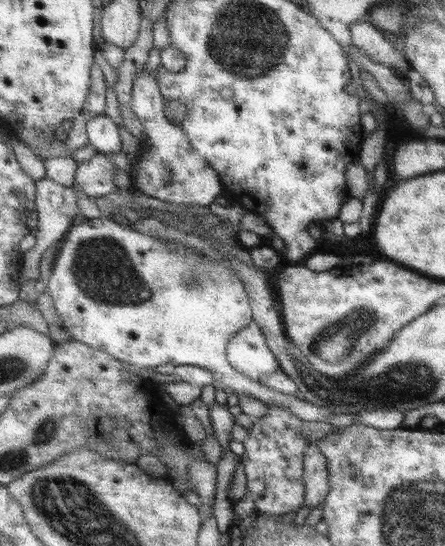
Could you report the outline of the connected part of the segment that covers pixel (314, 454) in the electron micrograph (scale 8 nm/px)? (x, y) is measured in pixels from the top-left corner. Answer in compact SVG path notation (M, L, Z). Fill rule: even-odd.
M318 442L308 445L304 458L305 503L311 511L322 504L330 492L329 471L326 456L322 455Z

